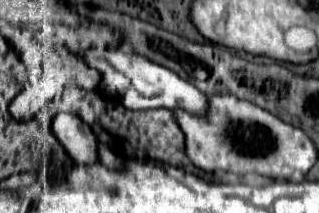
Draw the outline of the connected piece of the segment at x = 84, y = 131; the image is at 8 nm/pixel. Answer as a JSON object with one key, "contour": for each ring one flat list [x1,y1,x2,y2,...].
{"contour":[[59,112,53,118,53,134,75,162,93,162,97,158,97,138,91,128,73,112]]}

